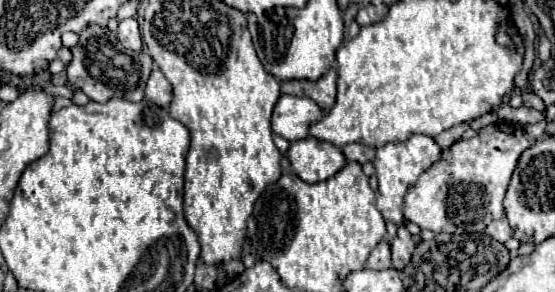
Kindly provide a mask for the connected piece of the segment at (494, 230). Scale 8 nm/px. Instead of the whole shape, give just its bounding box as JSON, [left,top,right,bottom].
[486,219,512,243]

